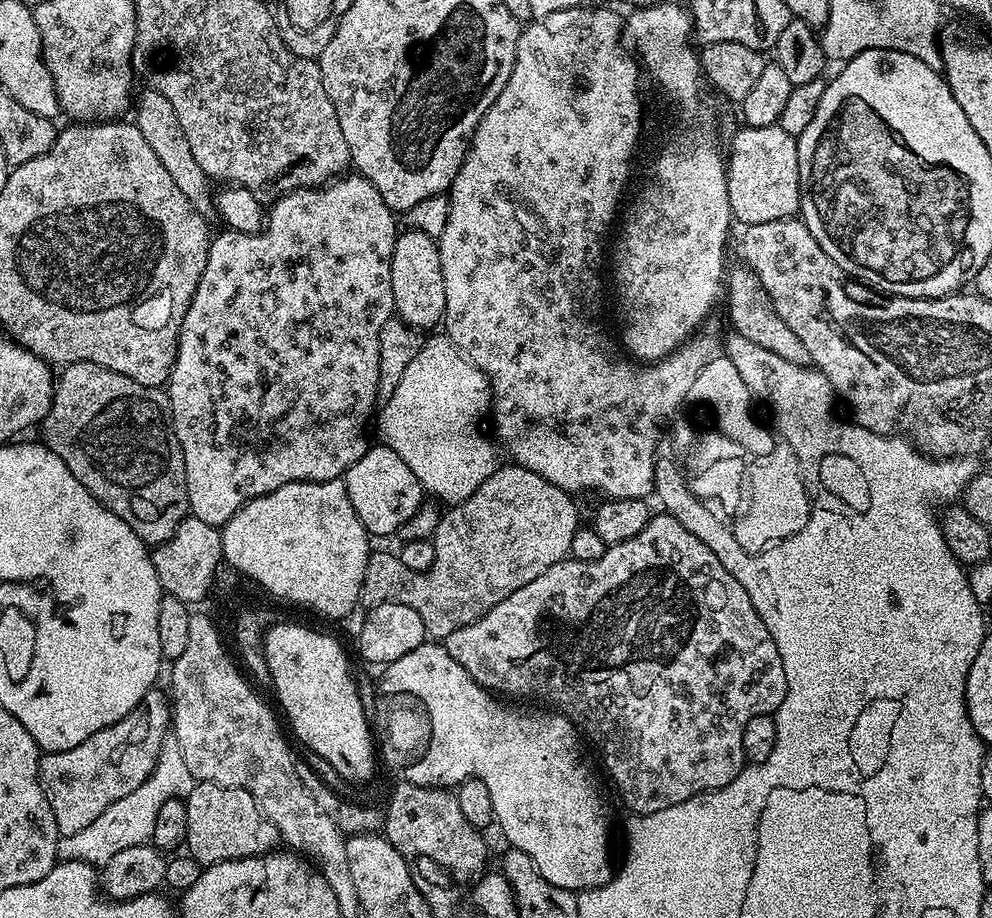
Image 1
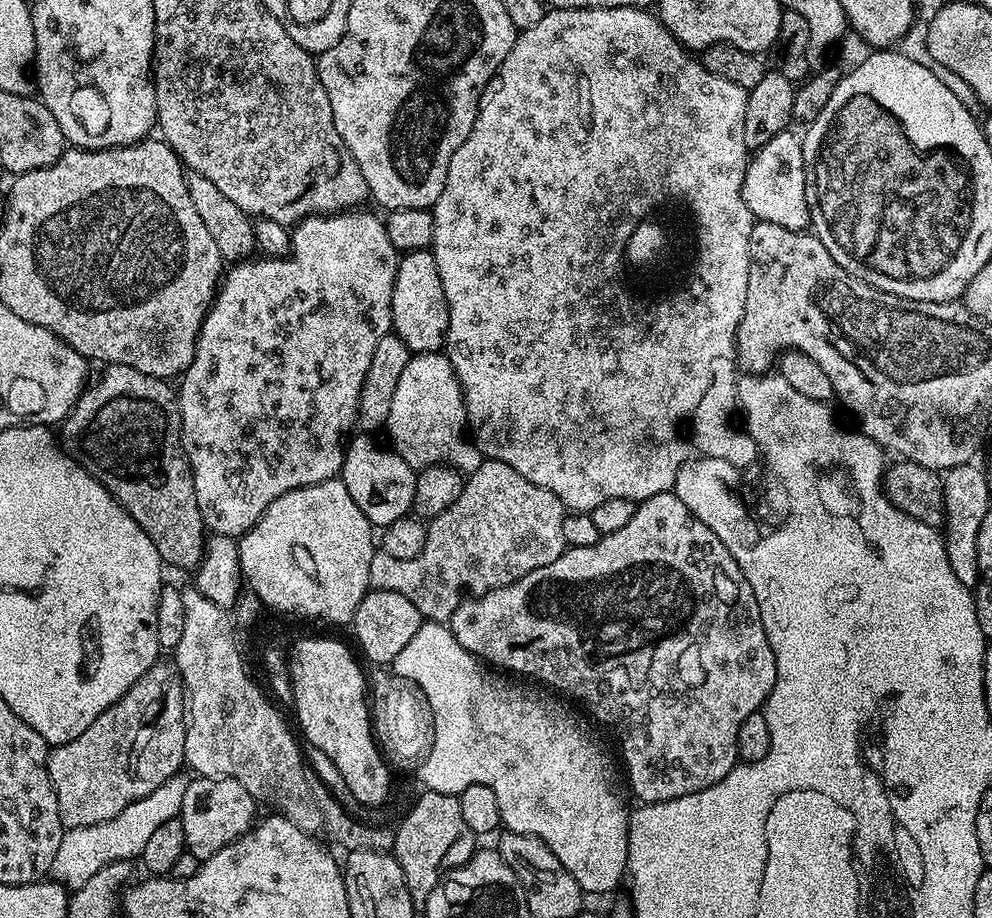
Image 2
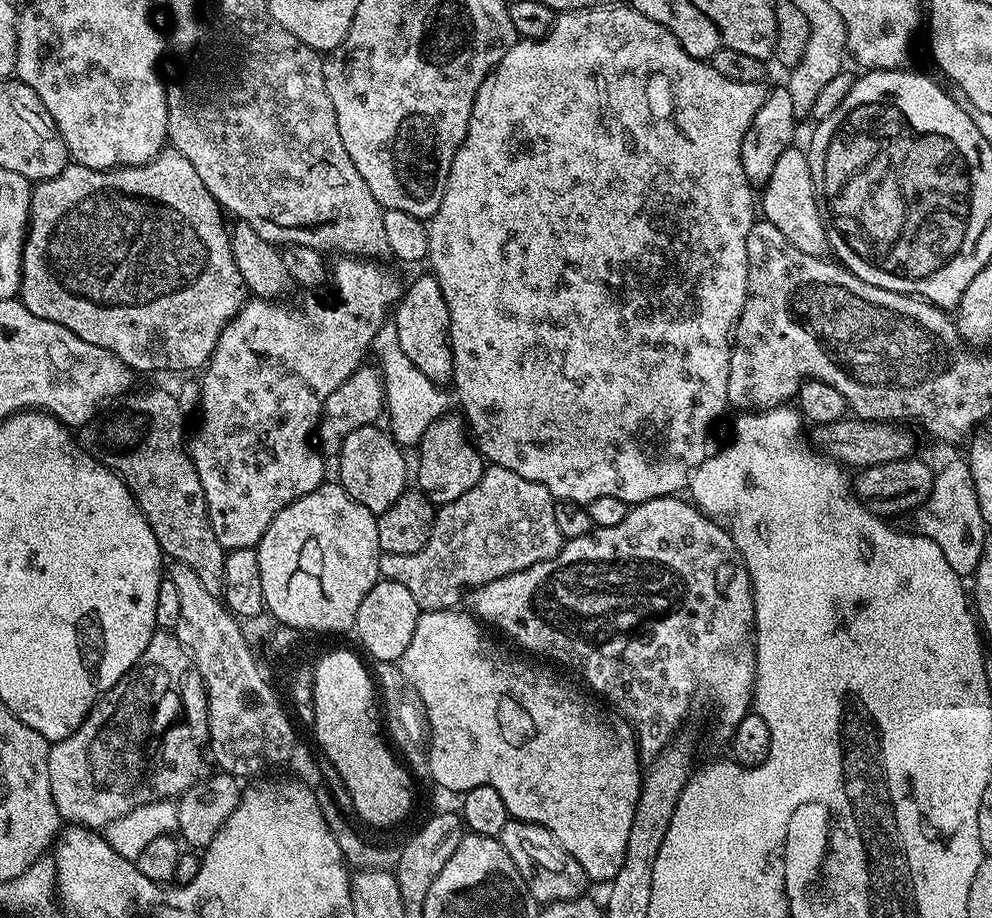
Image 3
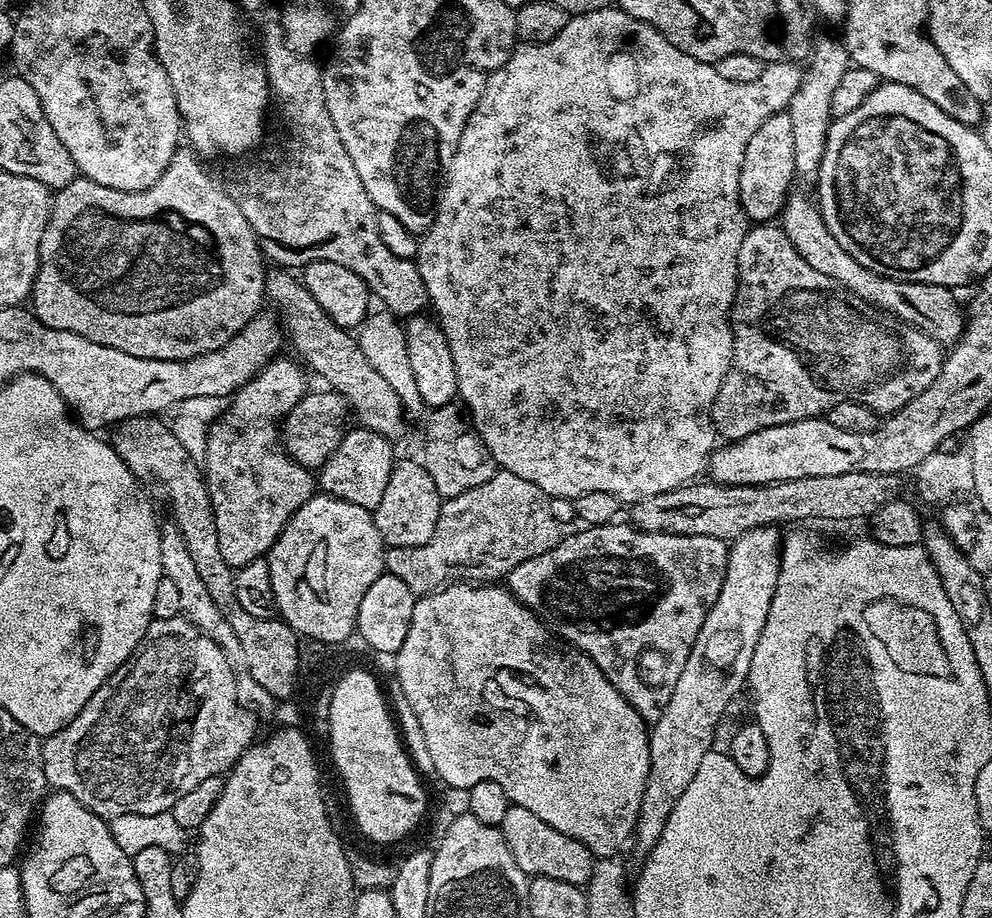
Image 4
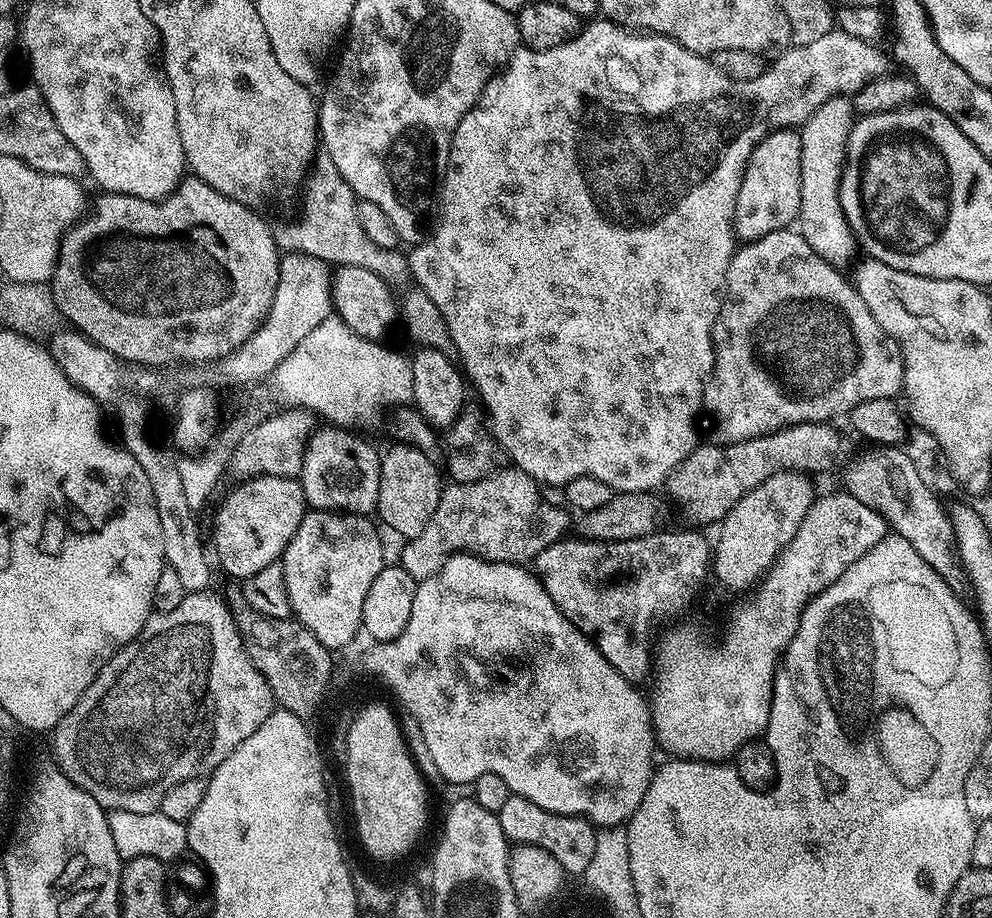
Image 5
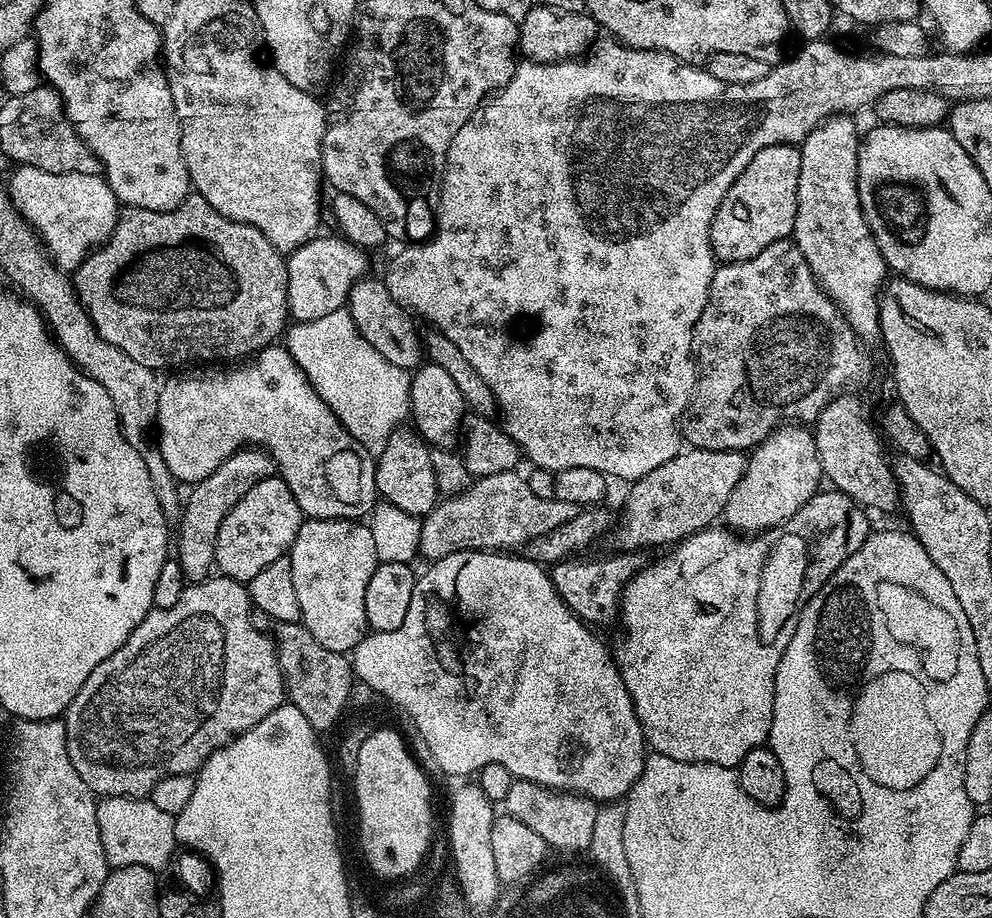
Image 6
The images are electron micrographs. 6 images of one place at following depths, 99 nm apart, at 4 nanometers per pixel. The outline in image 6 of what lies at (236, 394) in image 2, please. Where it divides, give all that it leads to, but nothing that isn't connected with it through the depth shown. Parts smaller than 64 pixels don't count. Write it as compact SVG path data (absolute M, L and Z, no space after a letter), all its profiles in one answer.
M279 474L258 482L246 493L222 518L222 530L218 530L216 543L216 563L219 575L228 576L231 580L247 582L254 578L274 558L289 555L292 543L298 538L298 530L305 522L305 514L294 502L290 486Z

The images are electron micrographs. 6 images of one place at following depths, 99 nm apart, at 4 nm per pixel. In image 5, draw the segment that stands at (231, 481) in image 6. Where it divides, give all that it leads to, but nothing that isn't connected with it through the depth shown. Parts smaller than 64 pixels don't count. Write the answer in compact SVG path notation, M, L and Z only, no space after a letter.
M287 407L275 412L270 418L258 422L250 430L240 435L238 446L234 446L228 458L228 468L243 482L253 476L277 476L278 478L299 477L302 468L302 458L312 433L317 431L318 420L307 408Z

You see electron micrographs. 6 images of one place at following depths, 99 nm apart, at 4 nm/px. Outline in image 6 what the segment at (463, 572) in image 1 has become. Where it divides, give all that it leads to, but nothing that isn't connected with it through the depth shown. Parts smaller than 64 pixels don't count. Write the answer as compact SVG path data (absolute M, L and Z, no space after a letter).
M519 471L490 474L473 479L468 487L455 496L444 496L427 516L423 517L420 525L419 555L425 556L425 561L441 560L457 550L520 550L524 544L540 534L555 530L564 522L574 518L581 509L574 502L562 502L550 498L537 498L530 490L527 479Z

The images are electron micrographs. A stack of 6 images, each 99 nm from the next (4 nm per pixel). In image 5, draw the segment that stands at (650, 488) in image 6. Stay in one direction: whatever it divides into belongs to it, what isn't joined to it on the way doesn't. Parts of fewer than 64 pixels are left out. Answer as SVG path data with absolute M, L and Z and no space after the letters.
M831 423L823 424L795 424L789 428L779 428L776 432L767 432L764 436L750 438L746 442L734 442L733 444L701 443L683 462L676 467L676 471L668 477L666 489L676 499L678 507L684 511L688 520L693 520L693 525L712 524L724 519L724 515L750 490L754 490L762 482L779 472L824 472L832 468L840 459L843 461L849 455L848 444L840 437L840 432Z

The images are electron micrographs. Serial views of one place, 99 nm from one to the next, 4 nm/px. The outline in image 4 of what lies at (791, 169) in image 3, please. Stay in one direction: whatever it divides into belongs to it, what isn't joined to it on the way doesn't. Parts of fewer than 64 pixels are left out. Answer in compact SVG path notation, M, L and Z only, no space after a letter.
M791 195L785 204L782 227L786 238L790 238L798 254L802 254L802 258L806 258L806 262L810 262L814 270L826 274L826 278L834 278L839 284L846 286L850 294L860 296L868 304L875 304L877 308L891 312L899 320L913 324L927 336L937 340L941 346L951 346L960 339L960 335L964 333L966 320L962 315L962 304L956 301L957 293L953 289L900 280L896 276L885 276L875 268L862 266L862 262L858 262L858 258L850 255L840 245L838 238L830 234L830 230L820 217L819 207L813 201L811 204L806 197L796 195Z

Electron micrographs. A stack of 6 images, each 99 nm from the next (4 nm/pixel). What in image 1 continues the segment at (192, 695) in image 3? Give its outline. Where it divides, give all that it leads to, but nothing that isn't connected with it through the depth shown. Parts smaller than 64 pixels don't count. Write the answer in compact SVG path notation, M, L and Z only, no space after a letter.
M159 690L147 692L144 702L126 718L90 734L86 742L78 742L65 752L44 752L40 757L40 782L54 814L60 836L78 834L90 826L102 810L114 806L118 798L134 794L156 765L166 737L170 732L170 700Z

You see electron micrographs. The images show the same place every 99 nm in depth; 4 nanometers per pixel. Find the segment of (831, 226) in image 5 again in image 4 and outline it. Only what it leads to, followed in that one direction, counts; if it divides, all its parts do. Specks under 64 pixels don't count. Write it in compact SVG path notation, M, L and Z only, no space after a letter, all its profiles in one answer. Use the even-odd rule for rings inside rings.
M823 34L815 37L812 55L806 64L807 75L801 79L800 88L786 109L790 123L794 126L794 162L797 177L805 176L806 179L815 181L820 175L820 163L826 150L828 128L834 119L834 90L842 82L842 74L846 74L849 67L848 47L843 39L836 37L835 40L834 37ZM808 72L812 76L808 76Z

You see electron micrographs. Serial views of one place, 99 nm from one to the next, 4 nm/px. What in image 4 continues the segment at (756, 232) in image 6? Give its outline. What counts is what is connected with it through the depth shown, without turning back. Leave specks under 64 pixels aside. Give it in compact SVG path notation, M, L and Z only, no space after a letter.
M782 111L766 118L766 122L754 130L750 142L746 142L746 154L738 174L738 194L745 217L752 222L775 221L783 213L793 191L792 180L796 179L794 126L790 123L787 111Z

